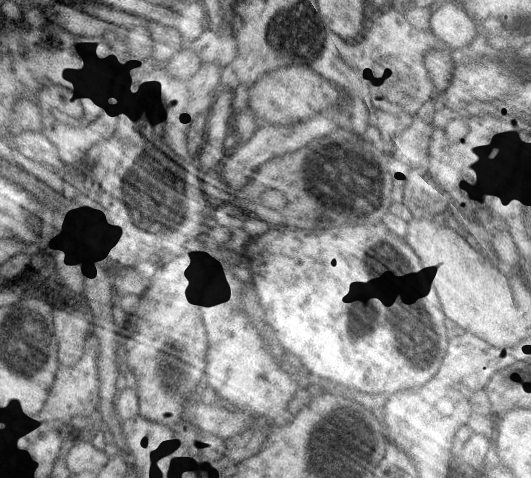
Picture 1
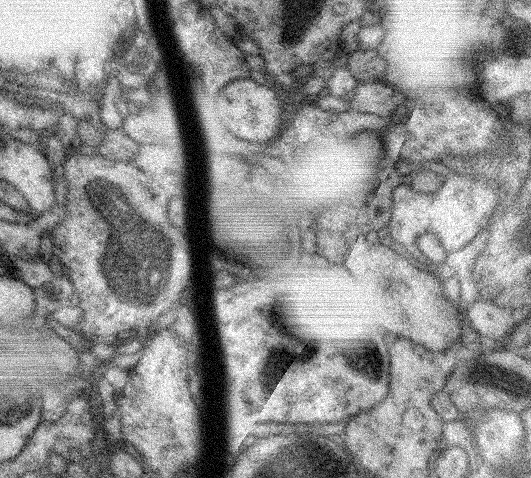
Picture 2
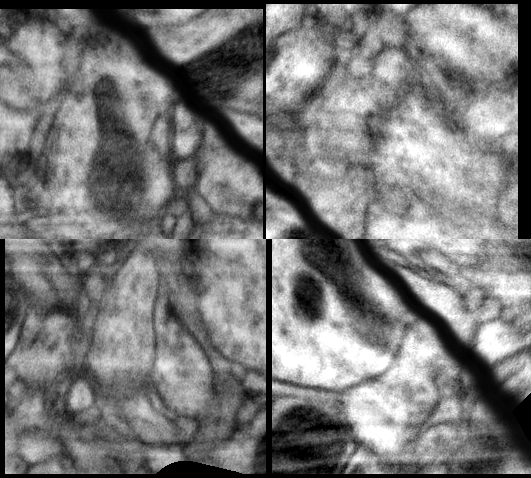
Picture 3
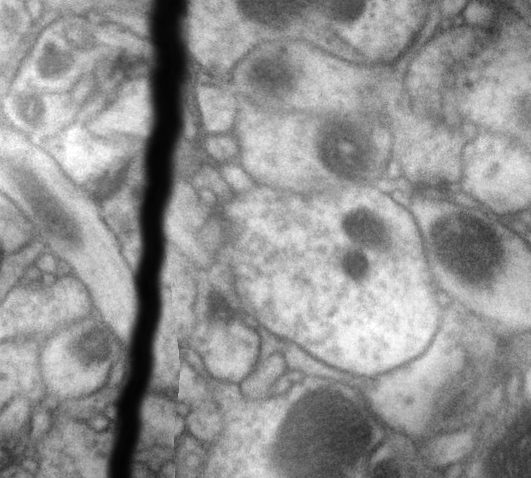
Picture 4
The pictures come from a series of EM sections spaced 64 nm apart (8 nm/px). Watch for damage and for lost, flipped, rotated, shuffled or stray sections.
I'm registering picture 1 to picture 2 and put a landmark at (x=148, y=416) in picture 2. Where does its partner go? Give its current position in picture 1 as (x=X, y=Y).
(x=155, y=340)

